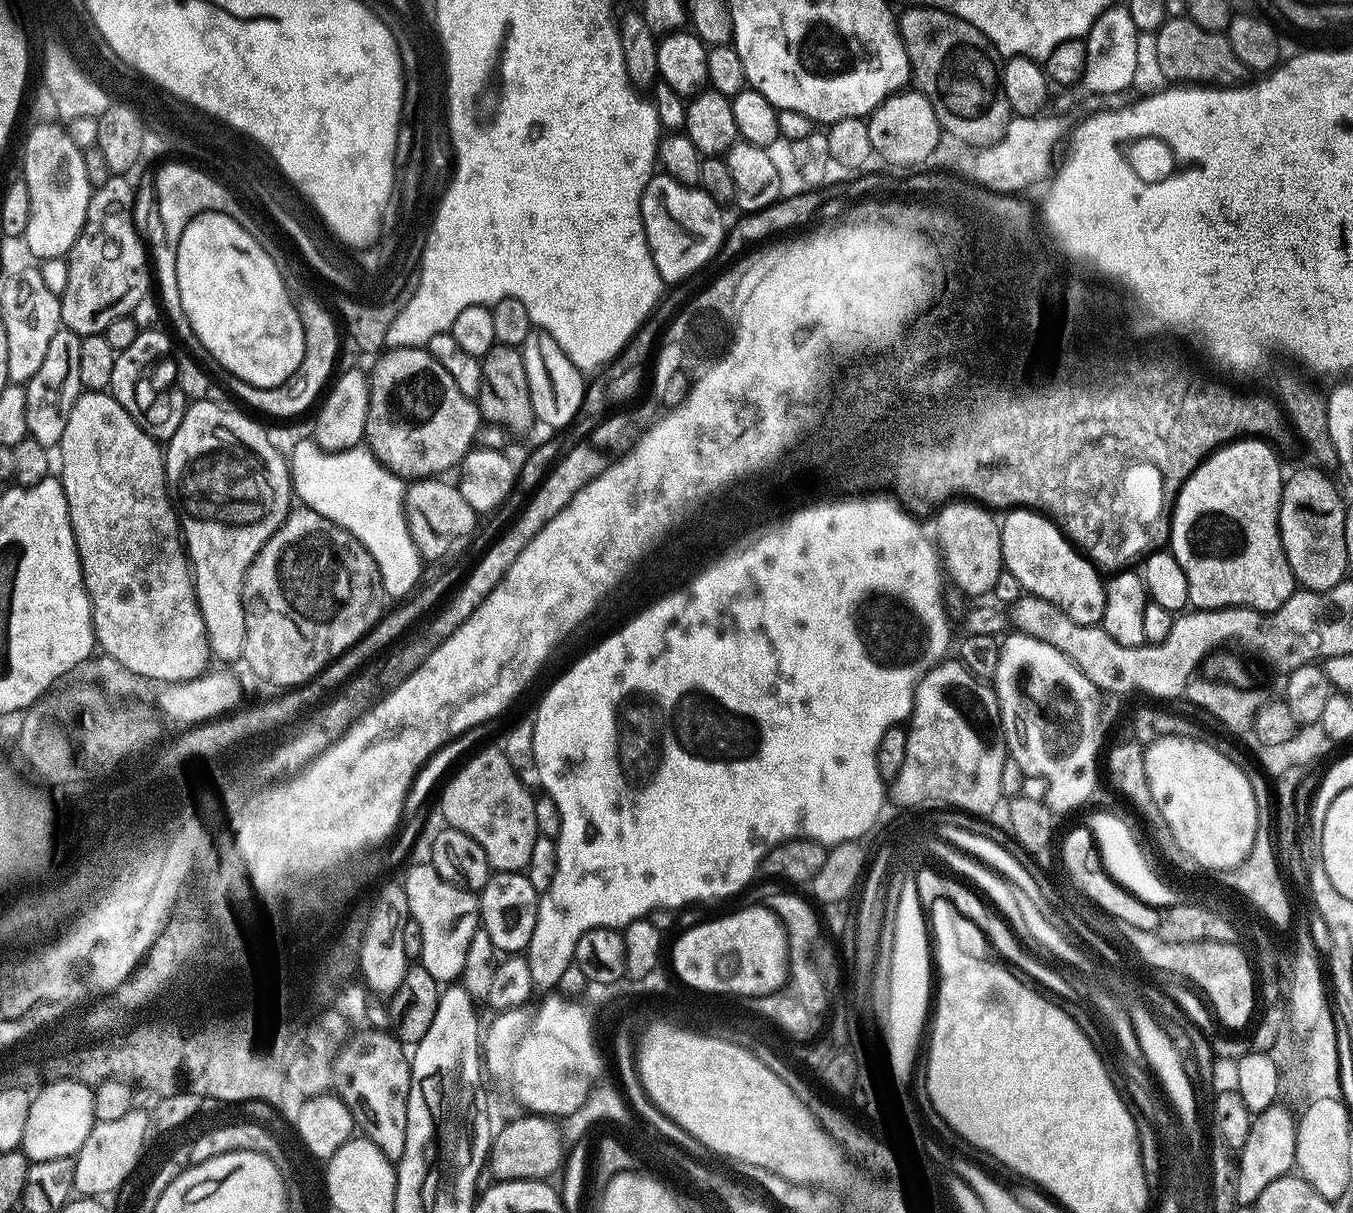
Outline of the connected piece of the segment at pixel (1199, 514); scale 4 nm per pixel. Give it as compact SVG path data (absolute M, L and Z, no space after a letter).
M1241 438L1233 440L1222 448L1216 449L1211 456L1207 456L1198 467L1193 470L1184 481L1180 492L1177 493L1174 507L1170 517L1170 551L1174 558L1178 558L1178 566L1186 574L1186 586L1190 586L1188 603L1193 609L1203 610L1205 608L1253 608L1259 612L1276 612L1286 598L1297 591L1298 585L1294 574L1291 572L1290 564L1287 562L1286 554L1283 552L1283 544L1280 541L1279 532L1279 508L1280 499L1283 496L1285 484L1285 473L1280 473L1280 460L1276 452L1271 448L1269 441L1264 438Z

